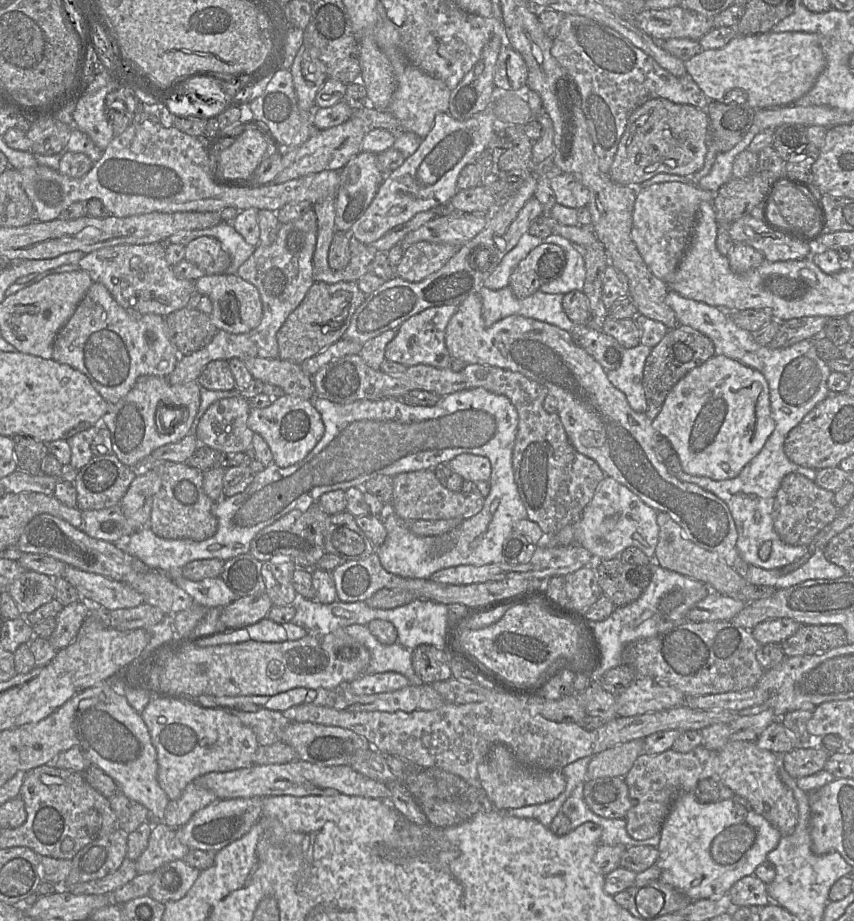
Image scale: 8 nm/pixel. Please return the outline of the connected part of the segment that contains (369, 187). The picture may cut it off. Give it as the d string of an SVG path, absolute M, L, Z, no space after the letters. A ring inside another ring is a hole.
M361 151L339 171L340 184L335 202L335 229L337 231L349 233L353 224L363 215L375 197L385 177L377 168L376 160L377 154Z

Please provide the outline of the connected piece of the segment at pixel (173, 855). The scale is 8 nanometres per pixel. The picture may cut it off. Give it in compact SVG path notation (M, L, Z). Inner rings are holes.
M163 822L153 825L148 846L135 862L138 874L154 873L169 862L184 859L191 849L178 840L176 829Z

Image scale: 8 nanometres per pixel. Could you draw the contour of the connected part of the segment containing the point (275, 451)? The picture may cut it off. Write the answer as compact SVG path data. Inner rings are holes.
M288 394L274 399L268 407L251 409L248 426L266 441L273 456L273 463L279 467L288 467L302 461L325 433L321 415L312 400Z

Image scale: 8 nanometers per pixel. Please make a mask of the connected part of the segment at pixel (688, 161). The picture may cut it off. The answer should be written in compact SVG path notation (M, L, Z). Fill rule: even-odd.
M665 98L650 99L629 116L610 168L610 177L618 184L638 187L659 173L691 176L703 167L709 132L706 110L676 104Z

